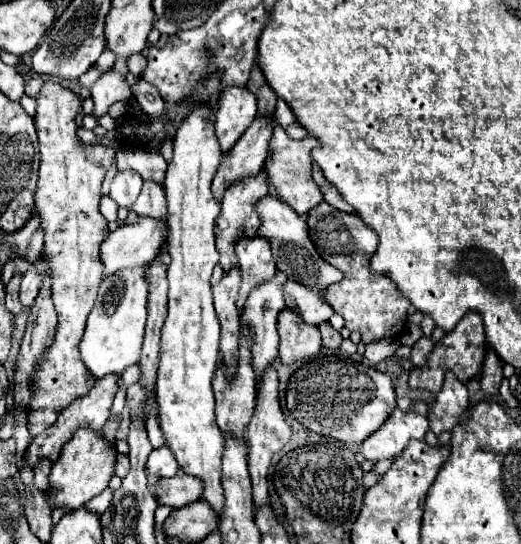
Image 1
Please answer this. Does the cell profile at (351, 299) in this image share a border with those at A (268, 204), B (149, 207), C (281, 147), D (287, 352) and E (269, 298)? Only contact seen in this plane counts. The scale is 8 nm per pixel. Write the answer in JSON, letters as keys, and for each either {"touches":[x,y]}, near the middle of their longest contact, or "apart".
{"A":{"touches":[322,258]},"B":"apart","C":{"touches":[314,207]},"D":"apart","E":"apart"}

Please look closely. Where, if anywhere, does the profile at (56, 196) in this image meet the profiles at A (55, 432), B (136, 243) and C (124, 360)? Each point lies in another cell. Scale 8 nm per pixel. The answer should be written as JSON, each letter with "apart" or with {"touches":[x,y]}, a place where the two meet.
{"A":{"touches":[71,403]},"B":{"touches":[99,254]},"C":{"touches":[83,332]}}

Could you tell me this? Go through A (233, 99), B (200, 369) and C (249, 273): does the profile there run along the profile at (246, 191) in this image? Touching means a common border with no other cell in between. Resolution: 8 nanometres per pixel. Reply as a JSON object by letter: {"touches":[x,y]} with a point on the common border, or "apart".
{"A":"apart","B":{"touches":[215,233]},"C":{"touches":[237,243]}}

